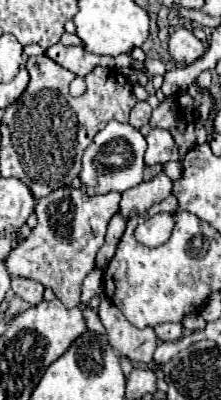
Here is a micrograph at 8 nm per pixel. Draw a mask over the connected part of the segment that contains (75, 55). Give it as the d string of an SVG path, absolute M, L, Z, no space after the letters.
M56 43L46 49L46 55L58 63L60 67L76 73L78 77L88 75L94 67L110 67L110 69L121 69L133 67L133 58L130 54L118 55L118 57L90 55L82 47L66 47L62 43Z

